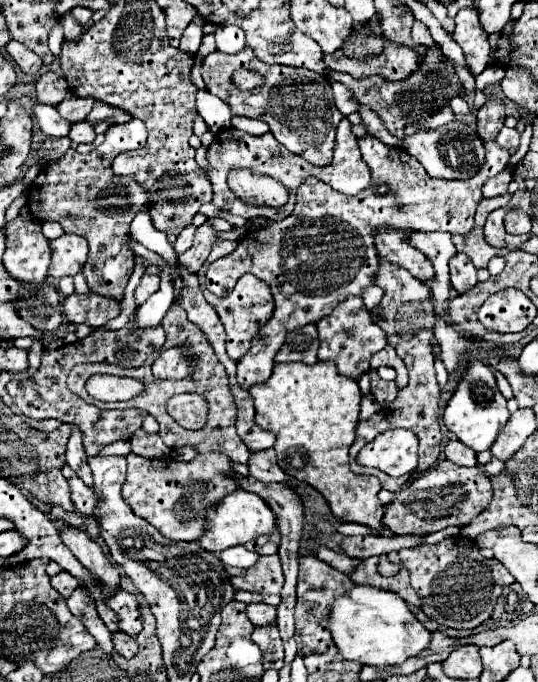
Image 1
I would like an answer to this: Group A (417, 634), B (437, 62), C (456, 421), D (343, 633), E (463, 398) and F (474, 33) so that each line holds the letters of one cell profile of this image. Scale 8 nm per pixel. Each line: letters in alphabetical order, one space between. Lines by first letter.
A D
B
C E
F

